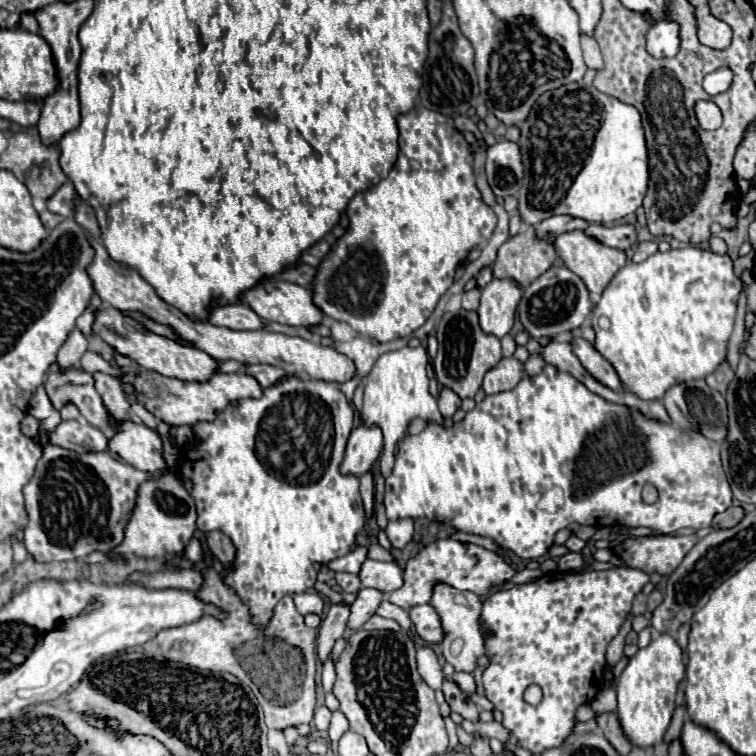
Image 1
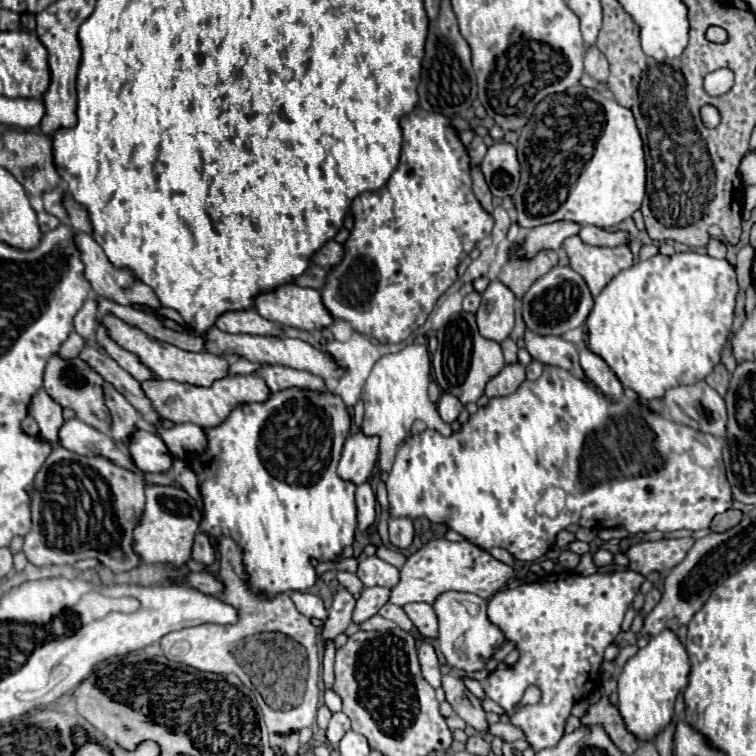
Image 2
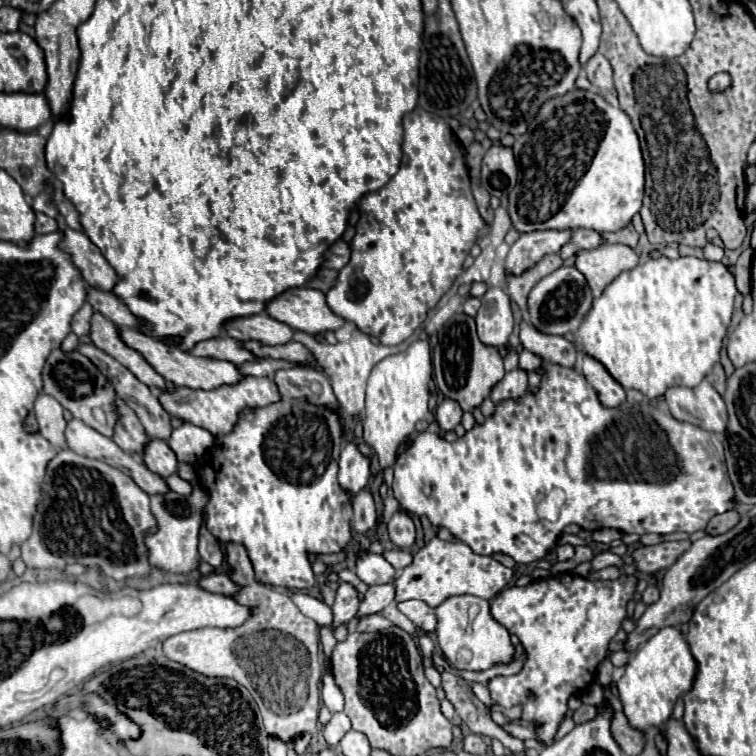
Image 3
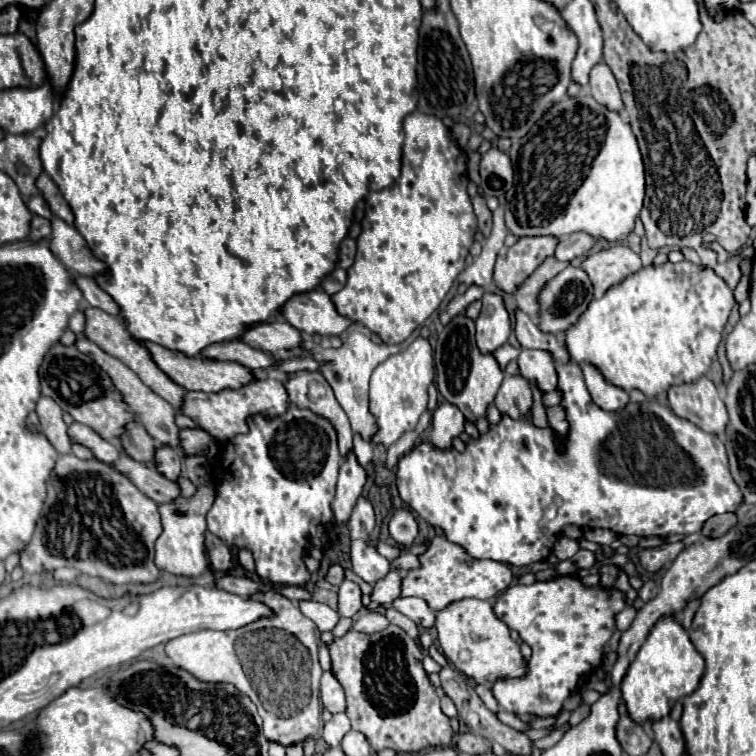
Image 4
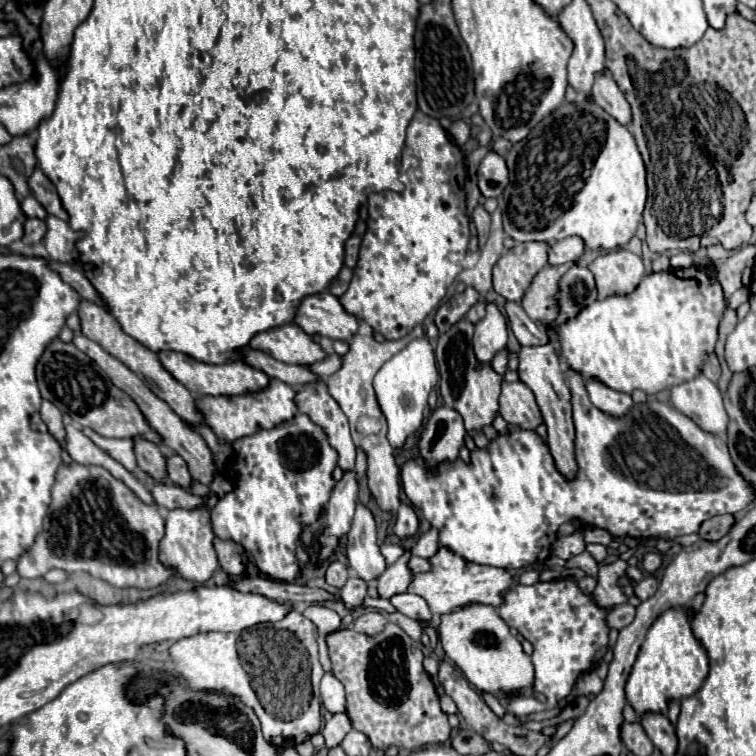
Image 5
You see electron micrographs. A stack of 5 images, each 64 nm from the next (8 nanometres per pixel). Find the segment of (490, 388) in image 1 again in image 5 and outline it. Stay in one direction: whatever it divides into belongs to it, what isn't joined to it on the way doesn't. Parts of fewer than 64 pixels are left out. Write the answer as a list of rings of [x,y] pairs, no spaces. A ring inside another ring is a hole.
[[[502,382],[502,392],[500,392],[500,414],[508,424],[516,424],[526,430],[538,428],[542,424],[542,414],[538,410],[536,398],[532,390],[522,382]]]

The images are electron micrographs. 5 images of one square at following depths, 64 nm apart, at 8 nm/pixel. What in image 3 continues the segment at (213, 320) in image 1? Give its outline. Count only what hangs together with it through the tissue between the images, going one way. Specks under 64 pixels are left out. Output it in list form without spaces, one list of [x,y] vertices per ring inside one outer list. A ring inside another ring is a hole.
[[[268,314],[232,318],[224,324],[224,332],[236,340],[260,340],[264,344],[286,344],[292,340],[292,328],[270,318]]]

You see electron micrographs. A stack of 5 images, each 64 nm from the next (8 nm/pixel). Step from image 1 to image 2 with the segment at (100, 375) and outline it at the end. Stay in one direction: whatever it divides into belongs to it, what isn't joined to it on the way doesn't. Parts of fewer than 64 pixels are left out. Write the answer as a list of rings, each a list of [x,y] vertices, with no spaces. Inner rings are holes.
[[[104,382],[102,390],[104,390],[104,402],[112,414],[112,438],[116,442],[124,444],[124,442],[128,442],[130,434],[136,430],[138,412],[116,388],[112,388],[112,384]]]

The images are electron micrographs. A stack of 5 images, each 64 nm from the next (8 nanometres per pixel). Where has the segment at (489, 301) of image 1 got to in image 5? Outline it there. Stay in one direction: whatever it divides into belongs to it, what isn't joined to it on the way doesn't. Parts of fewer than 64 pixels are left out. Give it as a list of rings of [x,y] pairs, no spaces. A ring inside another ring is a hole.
[[[486,302],[486,316],[476,324],[474,332],[474,354],[478,362],[492,362],[492,358],[506,346],[506,338],[506,316],[496,304]]]

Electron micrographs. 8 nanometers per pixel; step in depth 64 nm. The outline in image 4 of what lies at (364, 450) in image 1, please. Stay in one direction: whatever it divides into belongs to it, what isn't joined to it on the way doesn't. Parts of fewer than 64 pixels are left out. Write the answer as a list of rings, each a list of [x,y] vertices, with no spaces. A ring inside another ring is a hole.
[[[348,452],[348,456],[344,456],[344,462],[340,464],[336,500],[332,504],[334,518],[342,520],[342,524],[350,518],[350,512],[352,512],[356,500],[360,498],[364,484],[366,484],[366,470],[356,460],[356,454]]]

